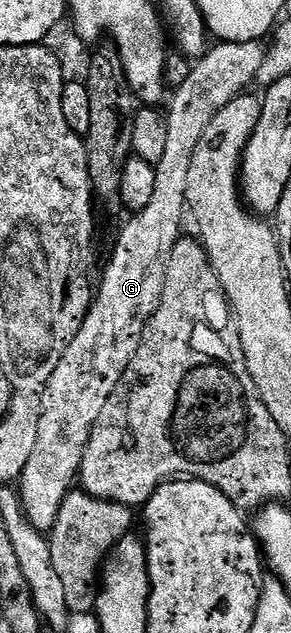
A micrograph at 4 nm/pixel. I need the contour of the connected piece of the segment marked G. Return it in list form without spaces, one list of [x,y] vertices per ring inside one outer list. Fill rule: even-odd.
[[[245,41],[244,43],[224,43],[216,42],[214,46],[203,52],[194,60],[189,78],[180,85],[174,88],[171,99],[171,108],[166,108],[165,114],[168,121],[169,134],[166,140],[166,150],[159,163],[155,164],[155,172],[157,173],[157,181],[155,183],[153,198],[150,199],[149,205],[145,205],[145,209],[134,212],[130,216],[131,220],[123,227],[123,232],[119,235],[119,240],[115,243],[115,248],[111,251],[111,260],[107,263],[107,268],[103,271],[103,280],[98,280],[97,290],[94,292],[91,308],[87,311],[85,321],[81,325],[81,329],[77,333],[77,337],[73,337],[73,341],[69,341],[69,349],[65,349],[65,357],[61,357],[61,365],[57,365],[57,369],[53,369],[53,377],[49,377],[49,381],[45,385],[45,393],[43,394],[43,408],[41,409],[41,425],[37,425],[37,445],[33,445],[33,453],[29,456],[29,461],[25,465],[23,475],[17,481],[17,490],[25,513],[29,517],[31,524],[37,530],[44,533],[50,532],[51,527],[57,521],[57,513],[61,513],[61,505],[65,501],[65,497],[76,486],[79,477],[79,466],[85,457],[85,445],[89,445],[89,437],[93,433],[93,425],[97,421],[97,417],[101,417],[101,409],[105,409],[105,401],[109,401],[109,397],[113,393],[113,389],[117,389],[117,385],[121,381],[121,377],[125,373],[125,369],[133,361],[133,357],[137,353],[137,349],[141,345],[141,337],[143,330],[147,328],[147,323],[151,319],[151,315],[161,301],[161,293],[165,289],[165,273],[169,269],[169,257],[173,253],[173,245],[177,245],[177,241],[184,234],[183,231],[183,215],[185,219],[185,208],[187,207],[187,190],[189,189],[189,165],[193,165],[193,153],[197,153],[197,145],[201,145],[201,137],[205,137],[205,129],[209,129],[209,125],[213,125],[213,117],[217,117],[217,113],[221,109],[225,109],[225,105],[229,105],[229,101],[233,101],[238,95],[244,94],[248,90],[250,83],[254,84],[259,78],[259,70],[267,56],[267,47],[260,41]]]

